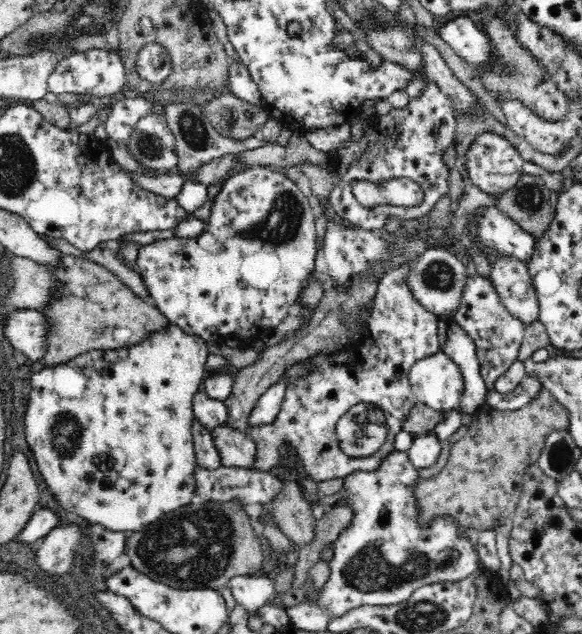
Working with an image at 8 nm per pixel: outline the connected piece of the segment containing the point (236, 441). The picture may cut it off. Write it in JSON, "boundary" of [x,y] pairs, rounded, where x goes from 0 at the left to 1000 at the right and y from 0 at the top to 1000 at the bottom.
{"boundary":[[[388,672],[366,677],[368,700],[383,724],[383,733],[399,737],[433,738],[433,721],[436,721],[436,699],[428,689]]]}

